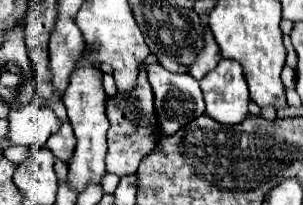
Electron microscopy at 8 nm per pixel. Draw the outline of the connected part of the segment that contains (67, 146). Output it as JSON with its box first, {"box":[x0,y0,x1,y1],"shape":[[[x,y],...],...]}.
{"box":[46,121,76,163],"shape":[[[62,121],[60,129],[46,143],[46,147],[54,153],[54,157],[62,159],[64,163],[68,163],[68,157],[72,155],[74,145],[76,145],[76,137],[74,137],[70,121]]]}

